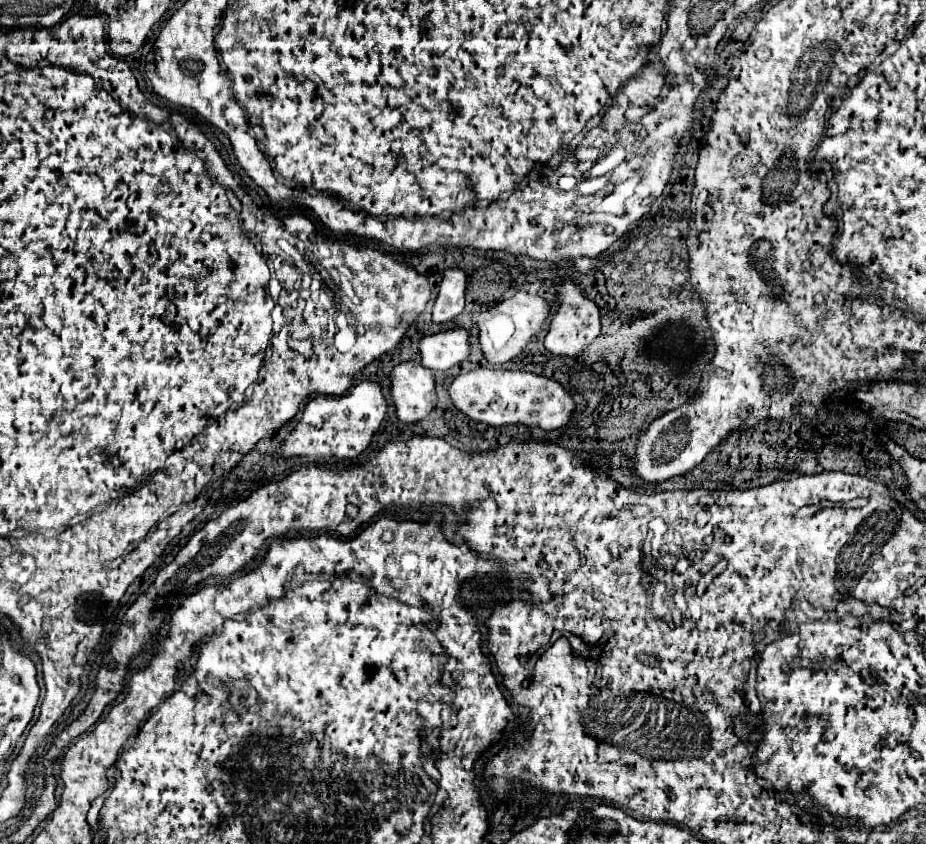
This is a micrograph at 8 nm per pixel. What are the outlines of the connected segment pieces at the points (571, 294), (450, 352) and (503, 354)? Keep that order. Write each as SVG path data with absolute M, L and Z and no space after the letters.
M565 280L561 286L559 286L559 308L553 316L553 320L549 322L549 328L547 328L547 334L545 334L545 348L551 352L551 354L559 354L559 356L577 356L581 354L581 350L585 350L587 344L591 344L599 332L601 332L601 320L599 320L599 308L593 300L589 300L587 296L583 296L583 288L571 280Z
M449 328L419 340L421 364L435 370L447 372L455 364L469 356L469 334L465 328Z
M517 292L515 296L499 302L491 310L485 310L477 316L477 326L479 326L479 348L485 356L487 362L491 364L505 364L513 360L525 344L535 336L545 320L549 316L549 304L541 296L531 296L527 292Z

